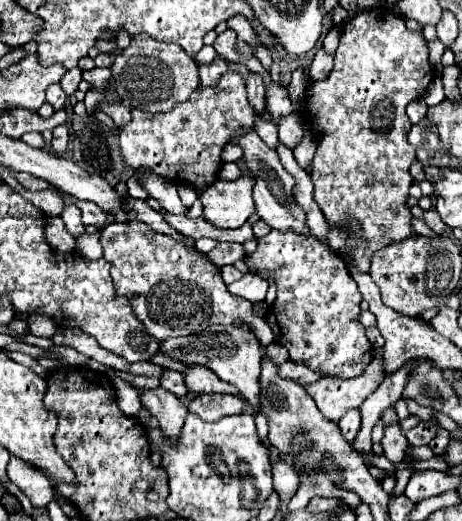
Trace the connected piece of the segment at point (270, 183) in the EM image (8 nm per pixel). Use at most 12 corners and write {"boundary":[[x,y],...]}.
{"boundary":[[256,131],[234,137],[260,219],[310,237],[294,177]]}

